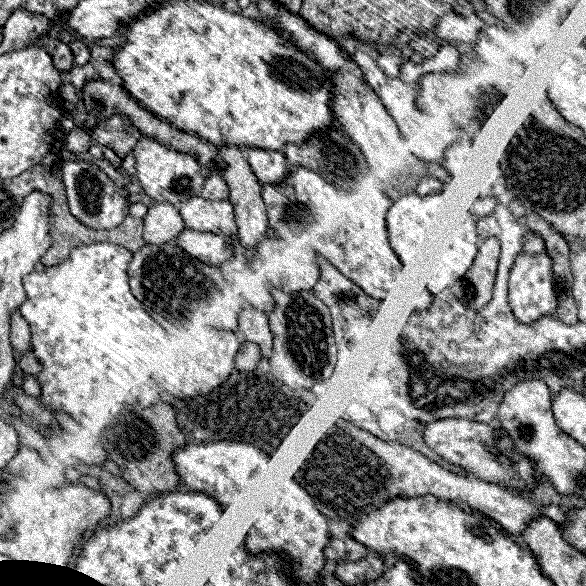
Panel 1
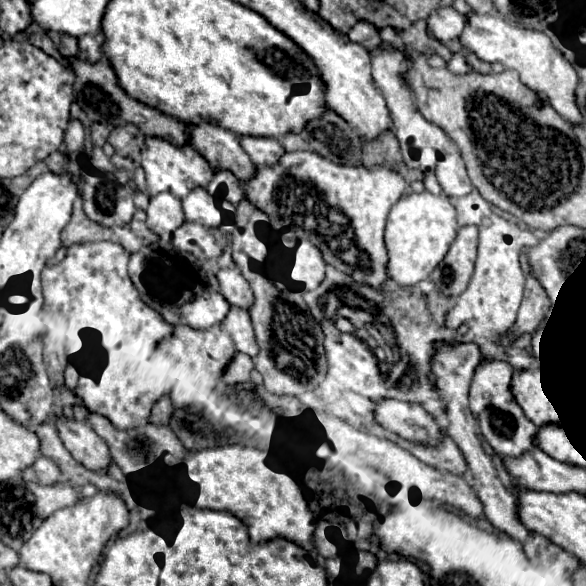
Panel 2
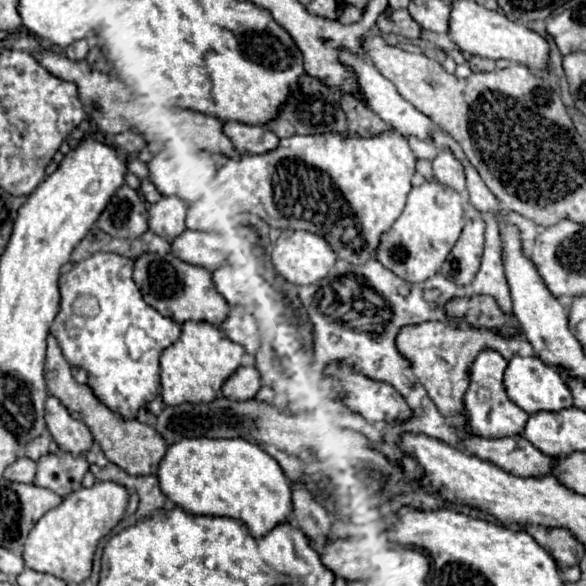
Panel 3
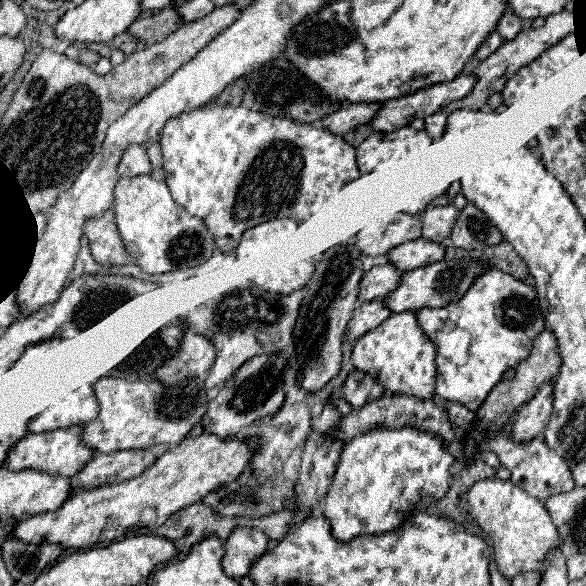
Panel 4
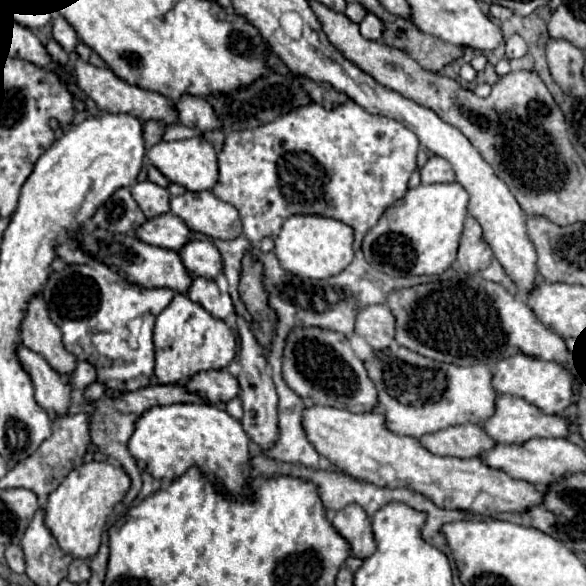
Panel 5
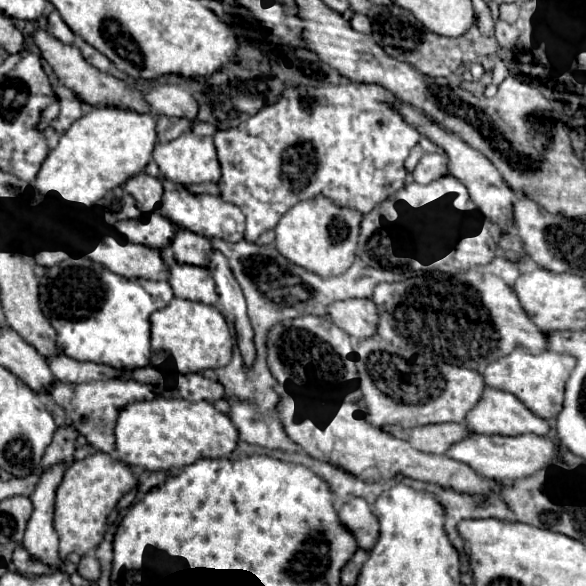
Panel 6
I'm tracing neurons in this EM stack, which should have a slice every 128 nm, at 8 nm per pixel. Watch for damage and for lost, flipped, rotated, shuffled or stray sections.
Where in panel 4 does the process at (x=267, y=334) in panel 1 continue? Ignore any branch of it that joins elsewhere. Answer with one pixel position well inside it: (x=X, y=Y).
(x=368, y=315)

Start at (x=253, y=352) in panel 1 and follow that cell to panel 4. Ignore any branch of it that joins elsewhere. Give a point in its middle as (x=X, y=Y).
(x=357, y=390)

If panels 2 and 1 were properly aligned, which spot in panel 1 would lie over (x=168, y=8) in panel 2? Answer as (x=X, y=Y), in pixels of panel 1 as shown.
(x=162, y=11)

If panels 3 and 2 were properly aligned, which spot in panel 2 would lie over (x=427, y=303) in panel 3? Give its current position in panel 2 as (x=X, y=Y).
(x=422, y=305)

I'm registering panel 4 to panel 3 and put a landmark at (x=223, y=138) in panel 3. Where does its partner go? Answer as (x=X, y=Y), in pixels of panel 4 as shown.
(x=350, y=131)

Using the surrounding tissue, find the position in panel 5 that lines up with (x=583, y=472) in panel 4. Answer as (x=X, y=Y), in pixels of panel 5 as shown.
(x=8, y=463)

